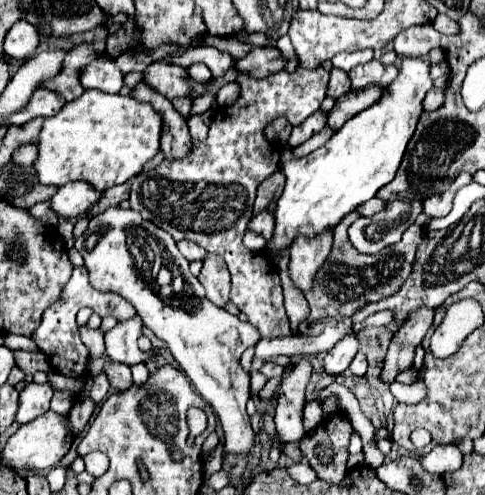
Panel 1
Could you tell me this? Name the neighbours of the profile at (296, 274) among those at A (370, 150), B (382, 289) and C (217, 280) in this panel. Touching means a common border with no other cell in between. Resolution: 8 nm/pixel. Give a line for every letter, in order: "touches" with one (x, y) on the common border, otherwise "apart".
A: touches (307, 236)
B: touches (322, 262)
C: apart

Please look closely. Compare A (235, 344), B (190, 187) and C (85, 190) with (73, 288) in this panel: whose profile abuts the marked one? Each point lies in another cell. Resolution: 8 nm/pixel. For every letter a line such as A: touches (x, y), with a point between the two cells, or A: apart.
A: touches (108, 291)
B: apart
C: apart

